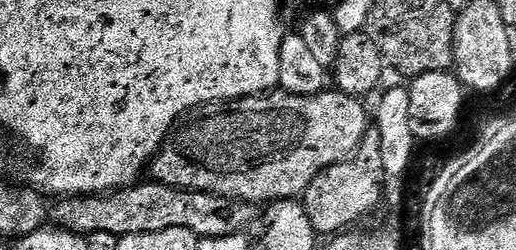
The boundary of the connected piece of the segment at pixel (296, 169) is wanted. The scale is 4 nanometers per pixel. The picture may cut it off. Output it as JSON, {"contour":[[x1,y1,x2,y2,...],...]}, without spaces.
{"contour":[[274,90,260,96,200,104,197,108,190,108,169,129,168,138,151,161,152,179,172,188,188,188,191,192,210,192,216,196,229,196,232,200,246,200,254,206,300,197,313,179,327,170,327,166,345,160,361,145,365,131,371,127,370,113,368,116,361,104,364,103,358,97,336,90,326,90,317,96]]}

